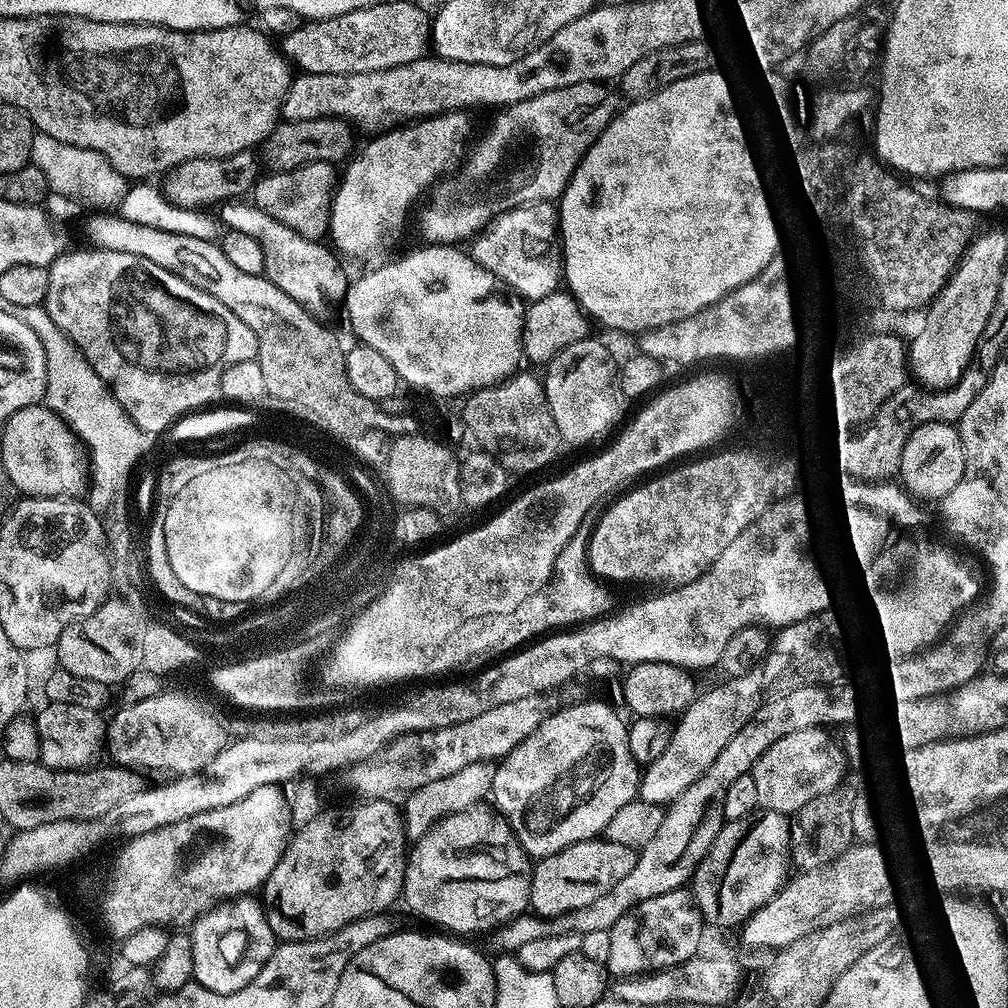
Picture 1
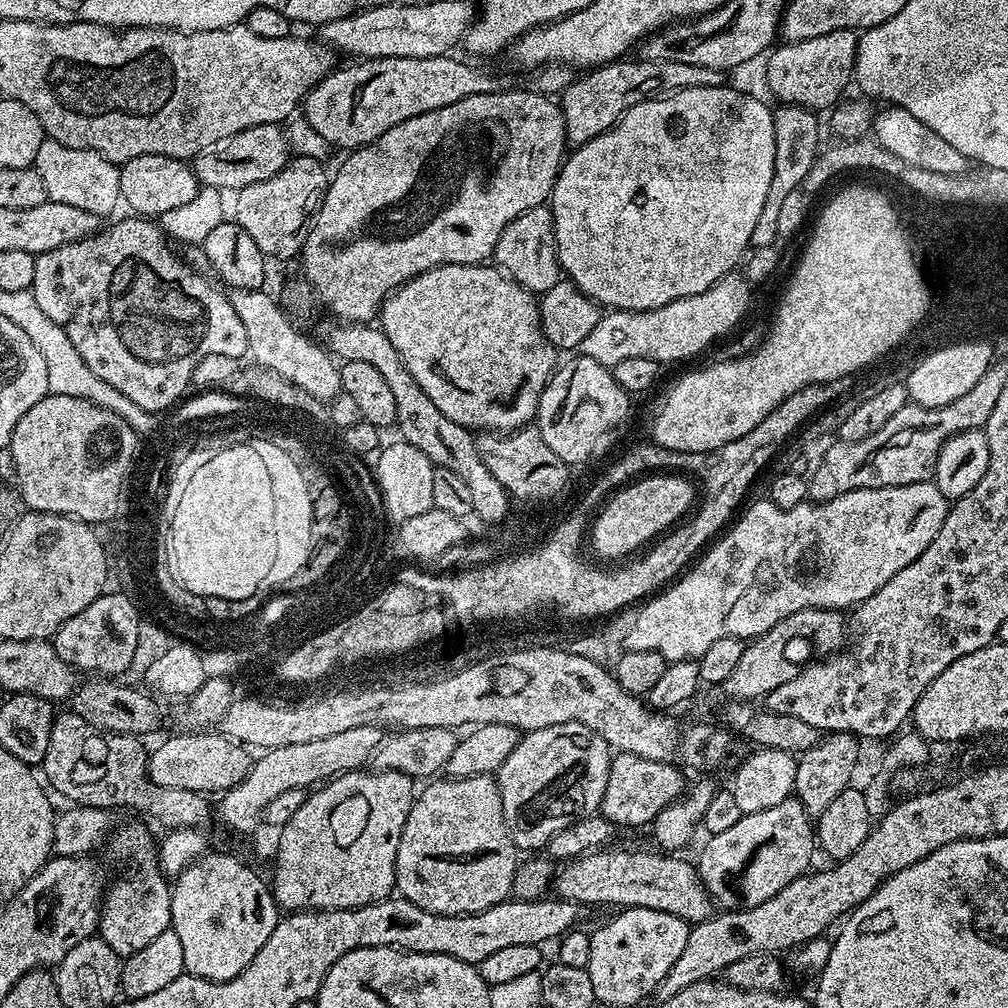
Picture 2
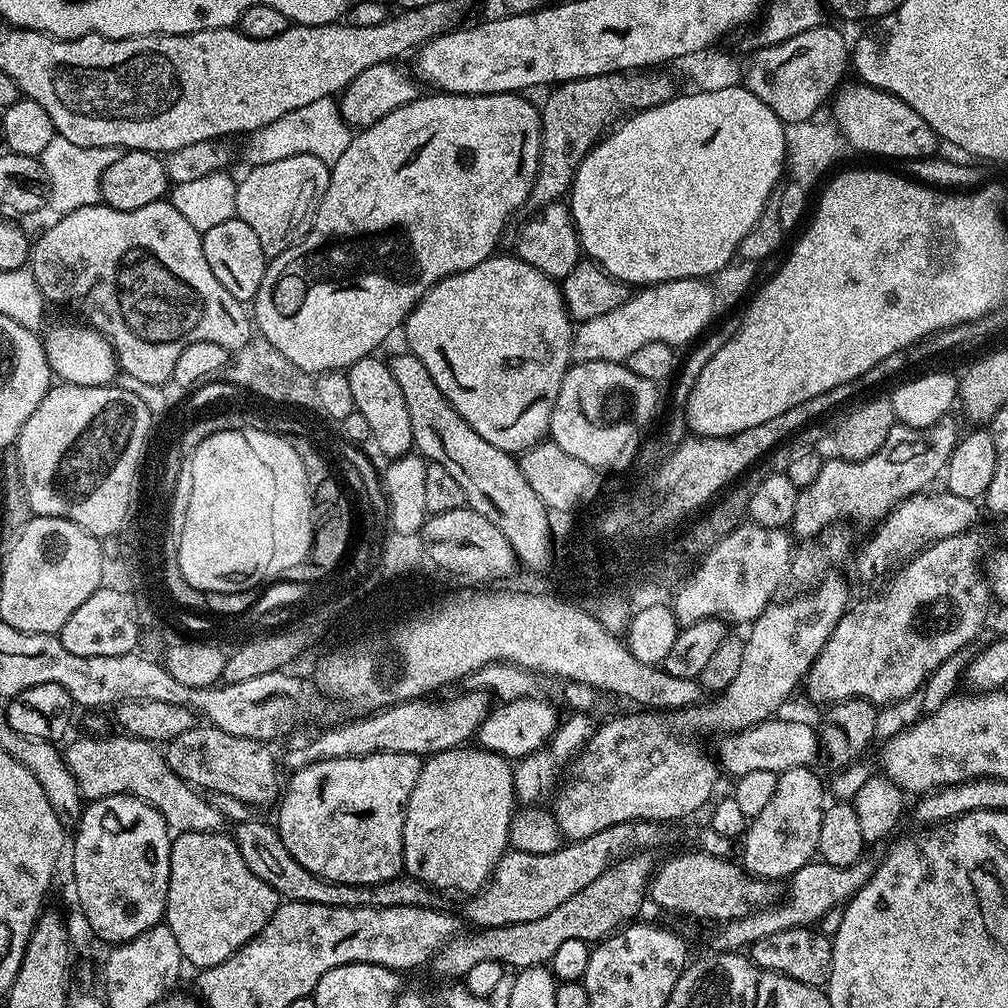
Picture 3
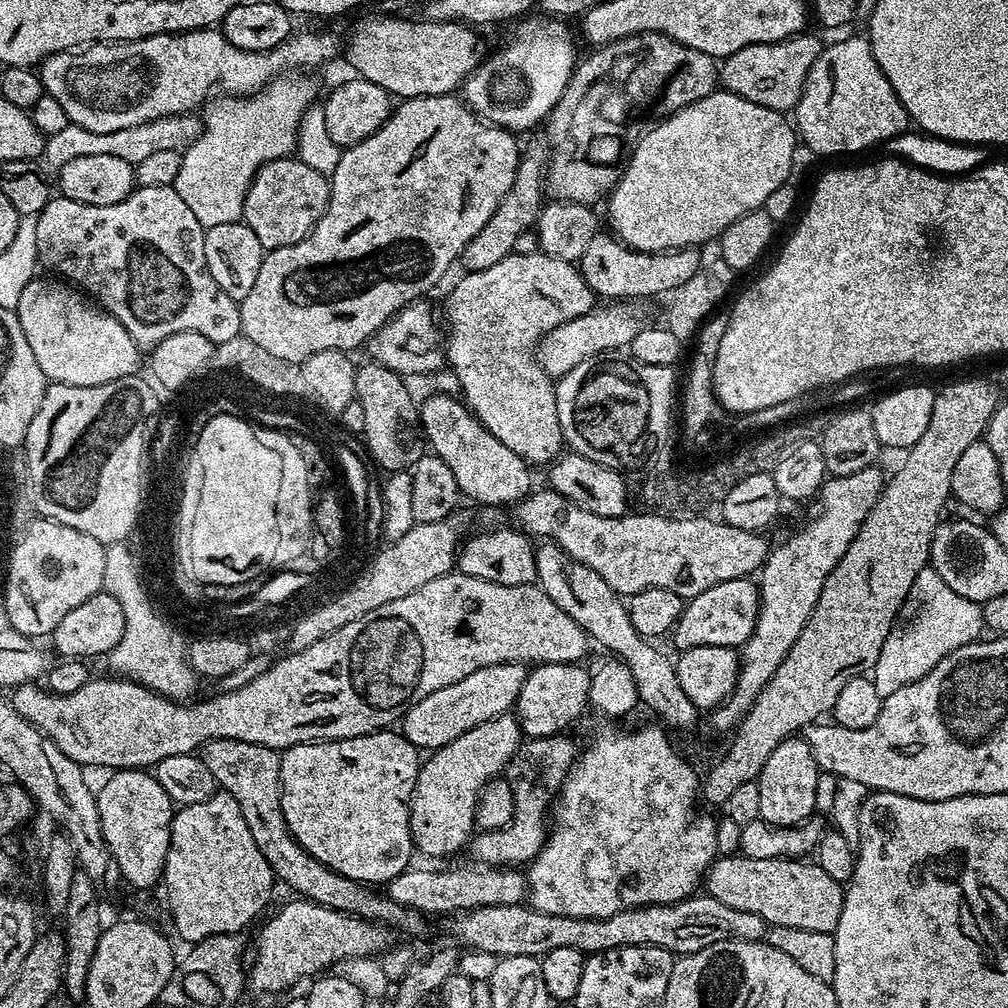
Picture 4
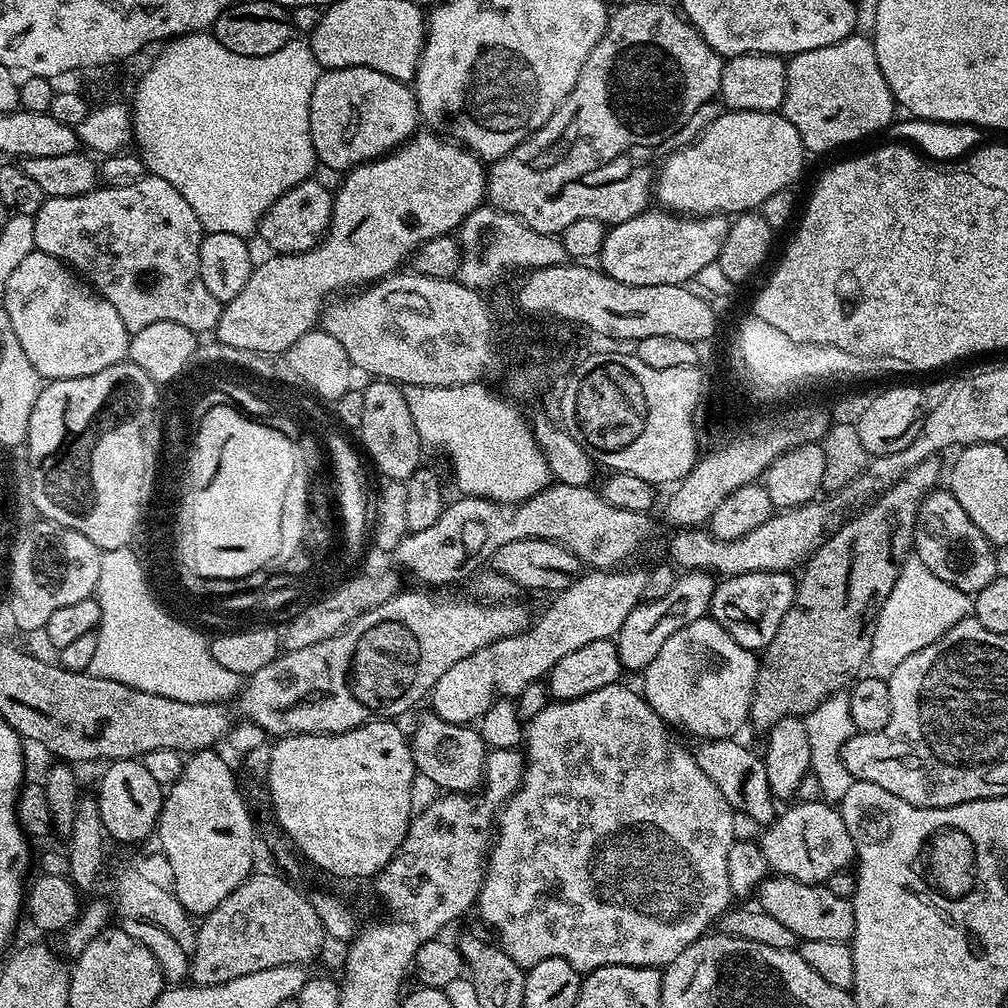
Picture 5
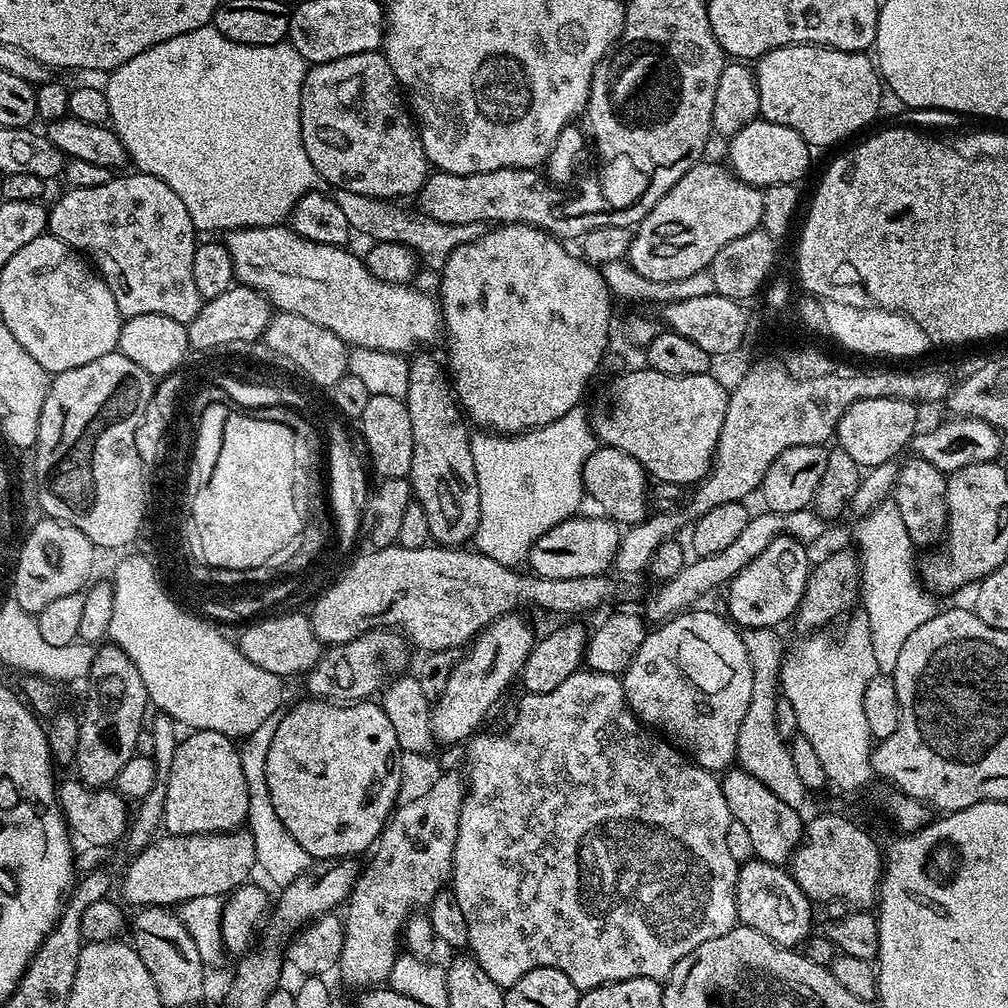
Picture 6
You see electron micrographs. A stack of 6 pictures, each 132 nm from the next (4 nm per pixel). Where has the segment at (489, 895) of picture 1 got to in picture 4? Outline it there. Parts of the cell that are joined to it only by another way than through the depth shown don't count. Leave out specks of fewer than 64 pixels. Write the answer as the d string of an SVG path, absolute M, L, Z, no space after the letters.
M511 711L498 717L490 718L481 725L474 726L468 733L454 738L448 745L435 749L432 756L423 761L420 773L414 782L414 794L410 802L410 818L408 826L412 829L412 842L417 853L424 856L452 856L469 847L474 835L476 822L476 805L480 802L480 794L491 780L497 779L507 769L508 763L516 757L516 751L522 743L520 721Z

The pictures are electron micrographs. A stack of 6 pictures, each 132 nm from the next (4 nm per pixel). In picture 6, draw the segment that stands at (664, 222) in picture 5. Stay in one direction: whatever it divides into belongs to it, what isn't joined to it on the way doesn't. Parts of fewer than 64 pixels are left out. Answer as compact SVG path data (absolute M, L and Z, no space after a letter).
M708 163L686 170L635 229L626 260L644 278L668 283L698 274L711 265L714 254L726 242L734 242L734 238L742 238L742 234L760 227L761 189L739 180L723 163Z

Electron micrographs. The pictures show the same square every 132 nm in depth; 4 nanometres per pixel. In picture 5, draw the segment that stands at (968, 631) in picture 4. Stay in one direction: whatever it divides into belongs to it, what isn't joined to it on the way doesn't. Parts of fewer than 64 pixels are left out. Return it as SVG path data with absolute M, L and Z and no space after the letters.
M909 558L903 561L894 588L876 615L867 663L871 675L886 678L894 674L894 670L898 670L899 664L905 658L910 658L910 654L942 638L942 634L946 634L946 630L950 630L958 621L969 619L972 601L969 593L950 586L950 582L942 582L938 574L930 574L921 560Z

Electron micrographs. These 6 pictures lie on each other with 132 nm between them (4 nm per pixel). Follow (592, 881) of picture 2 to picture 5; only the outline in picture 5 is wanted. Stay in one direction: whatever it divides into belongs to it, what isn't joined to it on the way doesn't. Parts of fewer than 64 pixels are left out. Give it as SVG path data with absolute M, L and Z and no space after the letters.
M769 875L761 881L758 887L759 907L766 914L778 918L782 926L794 930L801 941L813 940L814 942L842 942L851 941L854 934L854 906L851 900L838 898L828 887L823 884L807 884L798 882L789 876Z

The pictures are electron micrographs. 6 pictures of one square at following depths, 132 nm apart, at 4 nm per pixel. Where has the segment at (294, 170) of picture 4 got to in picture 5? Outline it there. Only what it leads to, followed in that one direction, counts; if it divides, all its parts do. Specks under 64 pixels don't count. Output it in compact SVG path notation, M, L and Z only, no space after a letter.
M303 180L298 186L286 190L286 194L266 210L258 225L258 236L264 239L266 247L272 248L268 250L276 254L295 256L297 252L309 252L327 233L332 220L333 199L333 193L315 180Z

